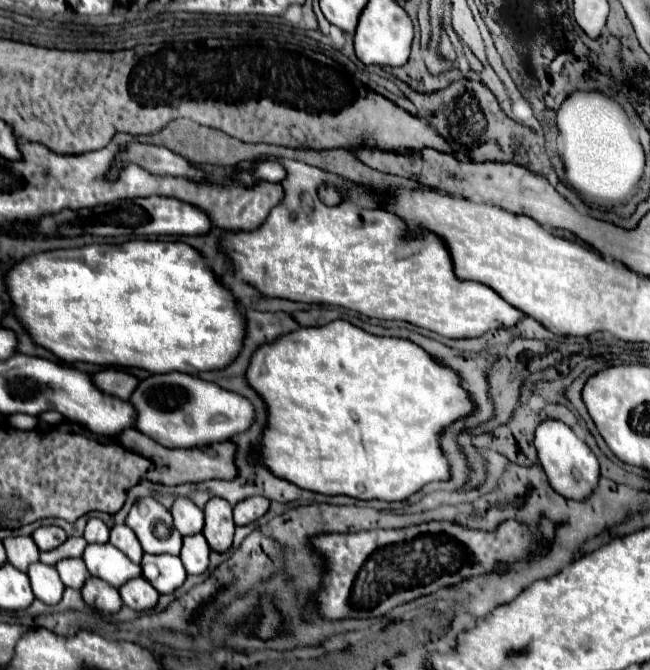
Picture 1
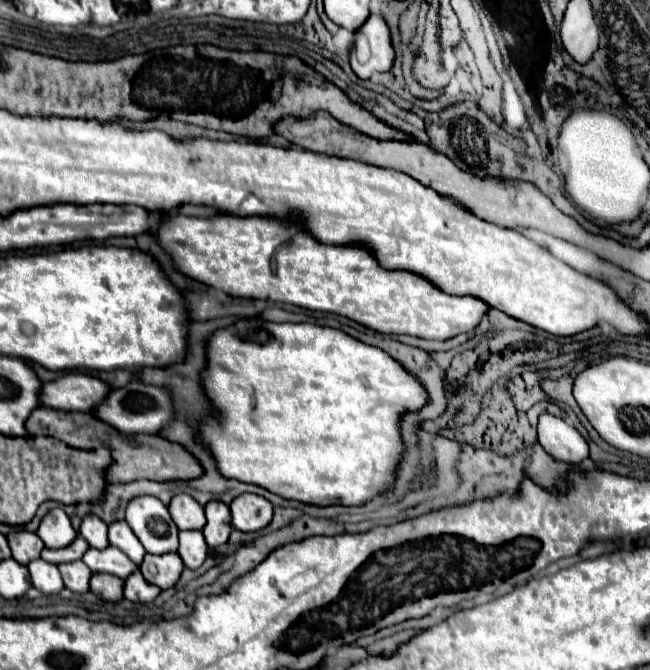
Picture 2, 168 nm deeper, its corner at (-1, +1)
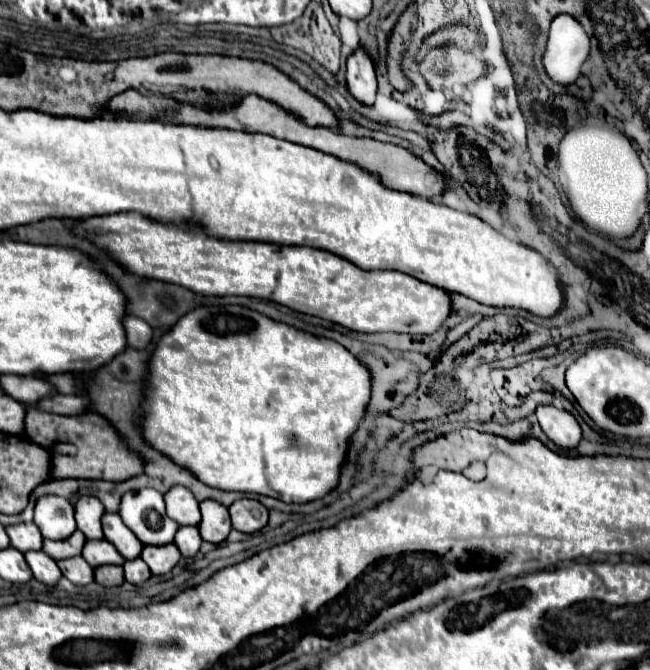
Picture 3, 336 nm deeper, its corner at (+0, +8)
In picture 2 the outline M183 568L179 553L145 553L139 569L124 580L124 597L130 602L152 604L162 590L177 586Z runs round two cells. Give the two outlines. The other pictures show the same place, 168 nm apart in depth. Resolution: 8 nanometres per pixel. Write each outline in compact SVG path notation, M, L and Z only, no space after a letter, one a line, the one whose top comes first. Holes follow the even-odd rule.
M179 553L148 554L140 564L145 579L162 590L177 586L184 564Z
M141 569L135 570L124 580L124 597L130 602L152 604L162 589L145 579Z

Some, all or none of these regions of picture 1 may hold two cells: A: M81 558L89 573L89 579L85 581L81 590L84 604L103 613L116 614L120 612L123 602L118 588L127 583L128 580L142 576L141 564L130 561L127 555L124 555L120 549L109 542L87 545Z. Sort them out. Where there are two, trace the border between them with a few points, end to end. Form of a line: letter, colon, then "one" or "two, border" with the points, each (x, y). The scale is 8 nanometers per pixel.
A: two, border (89, 576), (101, 578), (117, 588)

